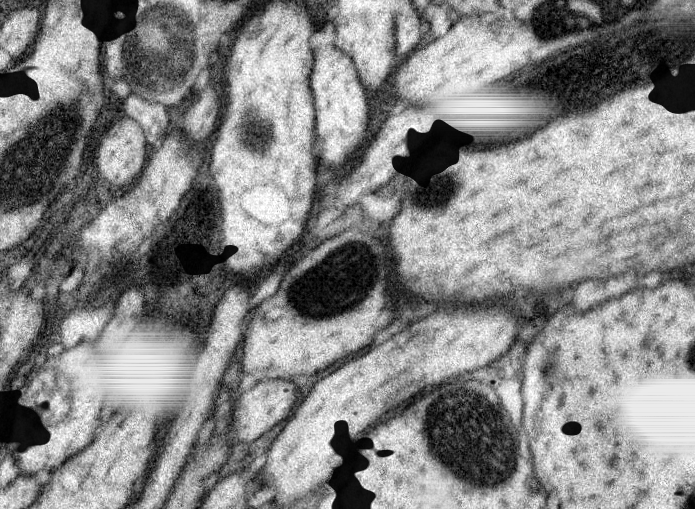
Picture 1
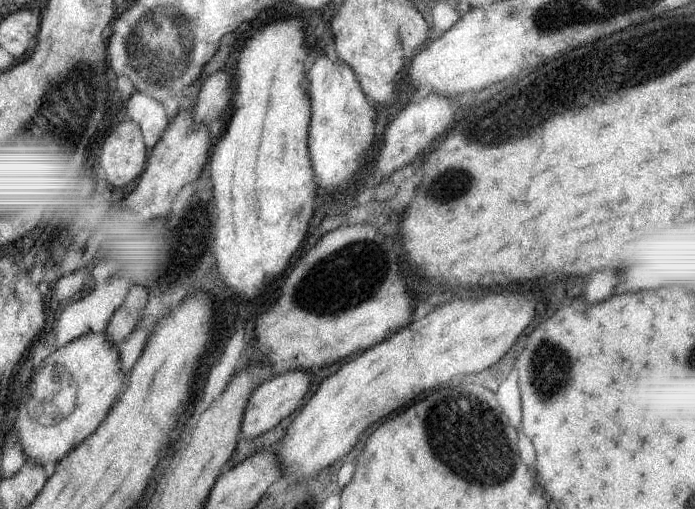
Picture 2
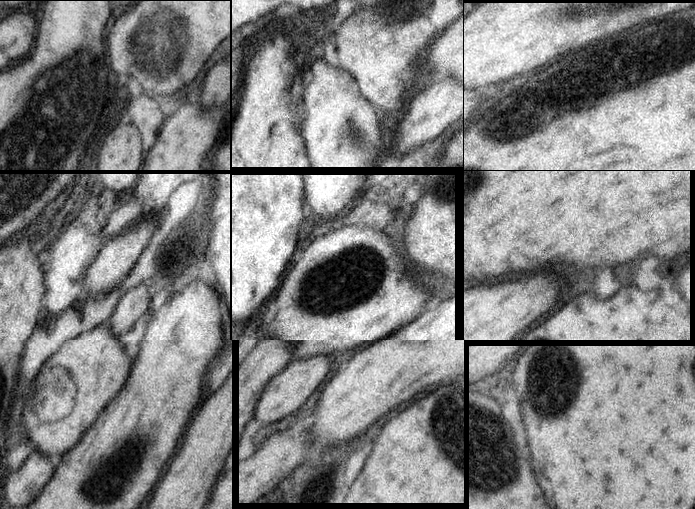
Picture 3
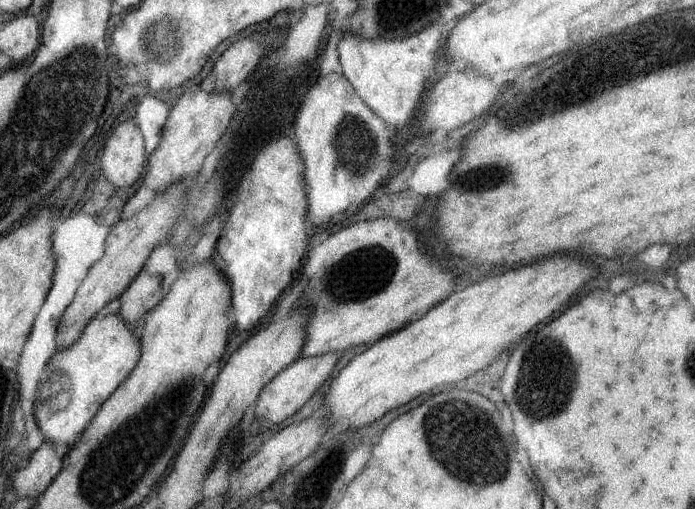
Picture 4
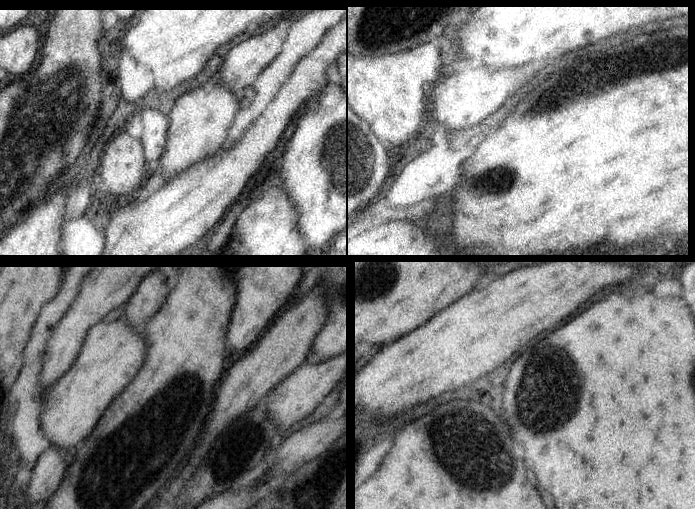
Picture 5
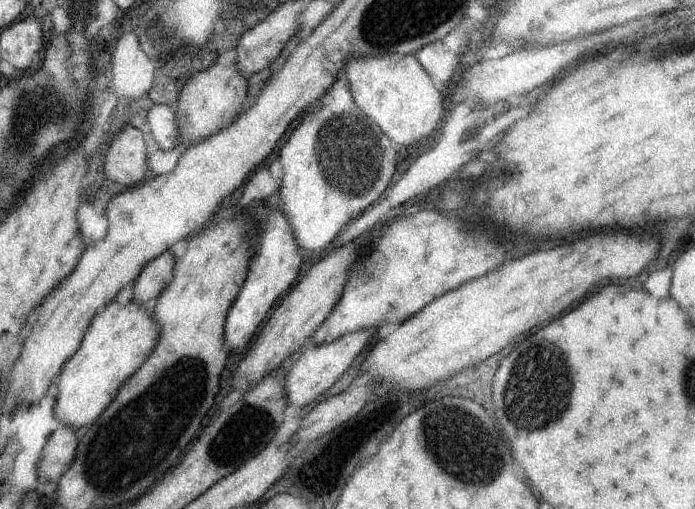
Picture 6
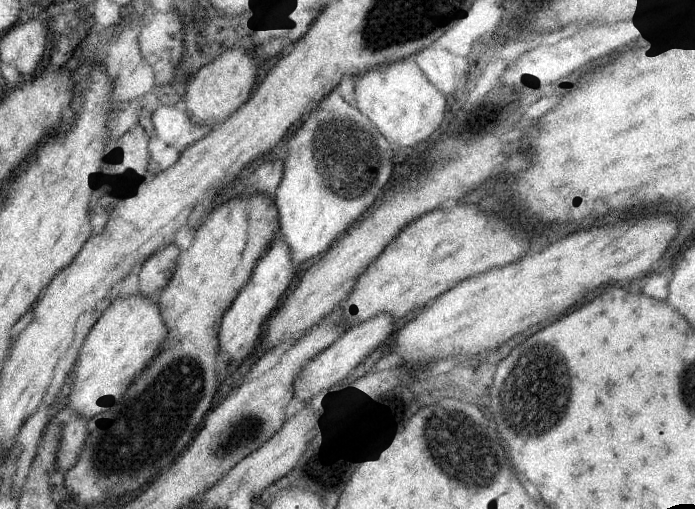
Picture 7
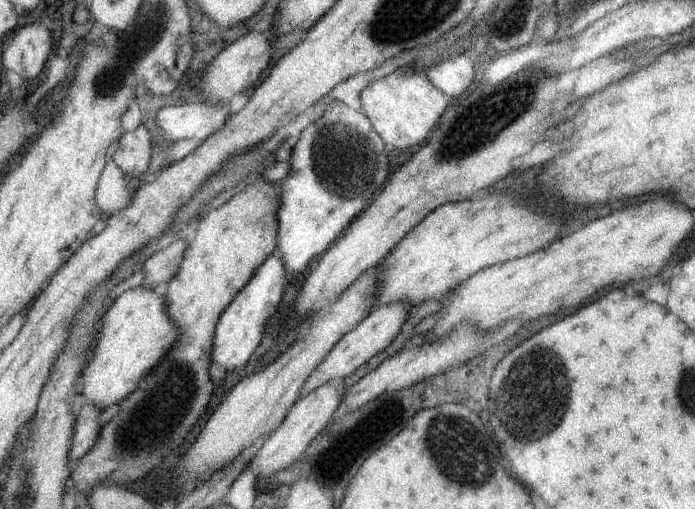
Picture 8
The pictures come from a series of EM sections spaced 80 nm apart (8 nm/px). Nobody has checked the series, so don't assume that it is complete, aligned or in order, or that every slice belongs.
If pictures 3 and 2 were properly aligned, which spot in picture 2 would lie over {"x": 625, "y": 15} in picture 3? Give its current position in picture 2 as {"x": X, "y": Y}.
{"x": 625, "y": 13}

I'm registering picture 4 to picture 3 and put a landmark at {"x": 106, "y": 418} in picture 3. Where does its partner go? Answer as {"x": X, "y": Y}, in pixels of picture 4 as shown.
{"x": 107, "y": 417}

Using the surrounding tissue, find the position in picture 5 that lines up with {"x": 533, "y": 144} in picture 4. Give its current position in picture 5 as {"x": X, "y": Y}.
{"x": 525, "y": 151}

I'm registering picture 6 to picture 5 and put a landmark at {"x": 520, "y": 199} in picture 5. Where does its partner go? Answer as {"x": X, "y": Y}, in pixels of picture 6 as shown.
{"x": 528, "y": 192}

